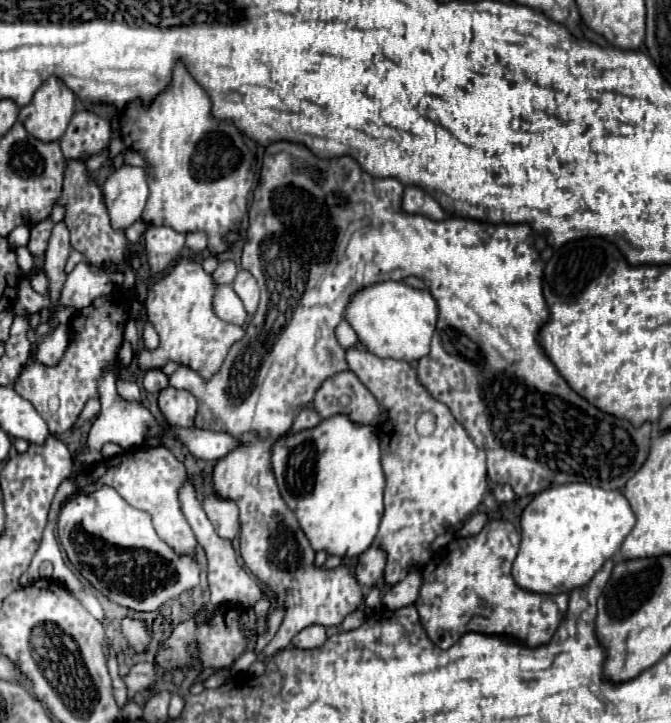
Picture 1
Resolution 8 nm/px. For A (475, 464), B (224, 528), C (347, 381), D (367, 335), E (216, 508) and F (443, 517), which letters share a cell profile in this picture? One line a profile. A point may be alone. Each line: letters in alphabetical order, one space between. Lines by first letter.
A F
B E
C
D

